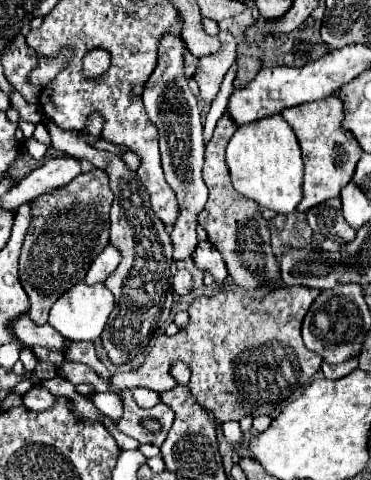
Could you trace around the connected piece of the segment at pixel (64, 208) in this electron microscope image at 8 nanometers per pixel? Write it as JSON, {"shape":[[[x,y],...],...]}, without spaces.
{"shape":[[[94,170],[76,176],[70,184],[52,190],[48,196],[40,196],[34,200],[34,218],[30,222],[30,230],[24,238],[22,254],[20,254],[20,282],[30,298],[30,320],[38,326],[46,324],[48,312],[52,304],[68,292],[74,284],[82,282],[86,276],[90,264],[94,258],[106,248],[108,244],[108,232],[110,232],[110,206],[112,206],[114,194],[110,190],[110,180],[104,170]]]}

